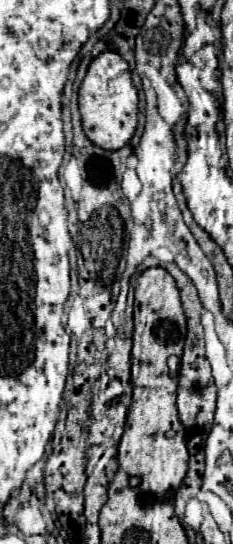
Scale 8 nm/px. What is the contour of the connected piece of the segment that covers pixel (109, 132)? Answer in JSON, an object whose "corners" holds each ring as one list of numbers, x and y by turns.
{"corners":[[104,51,90,63,80,87,78,103,84,133,94,145,108,151,116,151,128,145,138,125,138,91,132,85,128,63,116,51]]}

